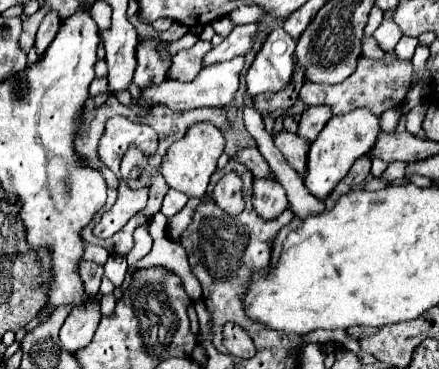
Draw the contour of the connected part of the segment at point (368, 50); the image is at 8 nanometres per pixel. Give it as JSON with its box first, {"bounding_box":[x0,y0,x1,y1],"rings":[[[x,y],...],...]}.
{"bounding_box":[362,36,386,60],"rings":[[[364,36],[364,40],[362,40],[362,54],[372,58],[372,60],[382,60],[386,56],[386,52],[378,46],[374,36]]]}

